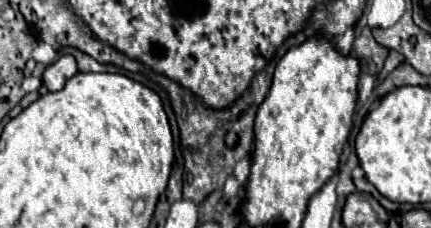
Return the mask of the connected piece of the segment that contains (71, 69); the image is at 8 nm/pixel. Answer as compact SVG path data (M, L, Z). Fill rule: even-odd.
M61 56L57 62L45 68L43 72L43 84L49 92L57 92L65 86L65 82L77 74L77 62L73 56Z

